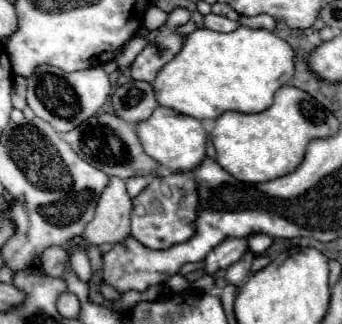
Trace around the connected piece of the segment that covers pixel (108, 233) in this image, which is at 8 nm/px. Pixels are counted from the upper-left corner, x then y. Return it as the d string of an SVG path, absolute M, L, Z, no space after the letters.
M110 178L108 188L102 192L96 216L84 228L82 240L86 244L118 244L130 236L130 212L132 200L126 192L122 178Z

